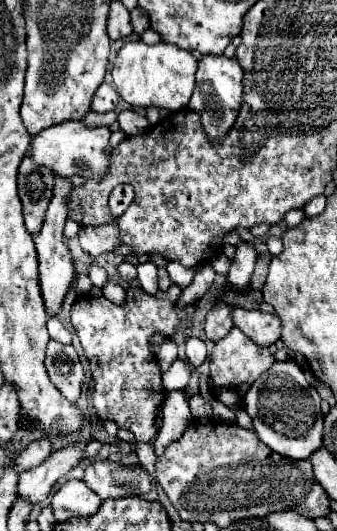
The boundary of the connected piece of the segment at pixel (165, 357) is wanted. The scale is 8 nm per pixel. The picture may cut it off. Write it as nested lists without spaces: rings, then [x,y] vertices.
[[[165,339],[165,343],[161,345],[161,349],[159,349],[159,353],[157,353],[157,359],[159,359],[159,367],[161,367],[161,371],[167,371],[169,365],[171,365],[177,357],[177,343],[175,343],[173,339]]]

